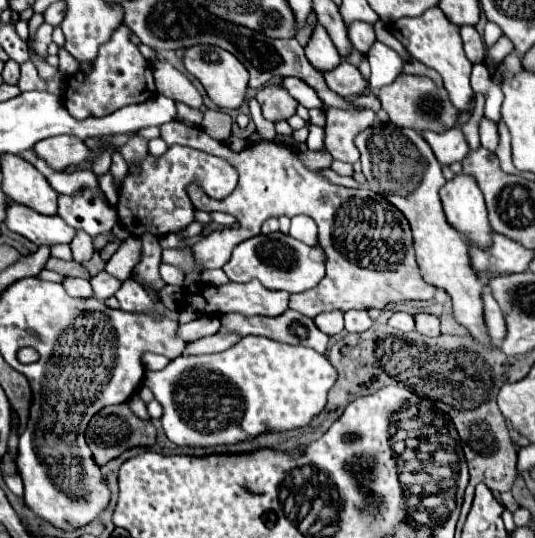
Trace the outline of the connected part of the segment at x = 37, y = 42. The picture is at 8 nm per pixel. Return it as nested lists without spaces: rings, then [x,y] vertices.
[[[44,22],[44,24],[38,26],[36,34],[30,40],[30,46],[32,46],[34,54],[38,54],[42,60],[46,60],[46,56],[48,56],[48,46],[52,44],[52,30],[54,28]]]

